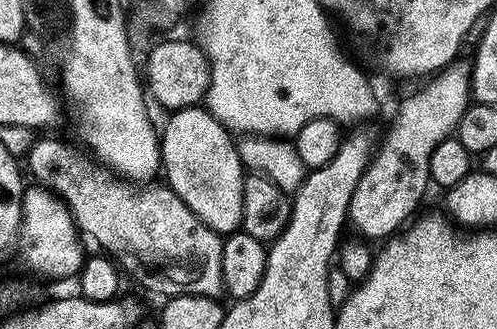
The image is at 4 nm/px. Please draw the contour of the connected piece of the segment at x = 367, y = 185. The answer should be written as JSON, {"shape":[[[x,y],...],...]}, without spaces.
{"shape":[[[456,59],[451,64],[440,69],[426,82],[424,89],[416,91],[412,97],[407,97],[399,105],[399,114],[395,122],[387,129],[383,142],[378,142],[377,152],[367,164],[367,169],[361,175],[357,187],[353,191],[353,199],[347,208],[350,228],[355,228],[360,238],[368,242],[382,242],[400,232],[416,216],[415,208],[423,201],[423,196],[429,190],[429,161],[433,151],[445,138],[452,136],[459,128],[459,121],[465,115],[468,106],[472,104],[471,68],[463,59]]]}

